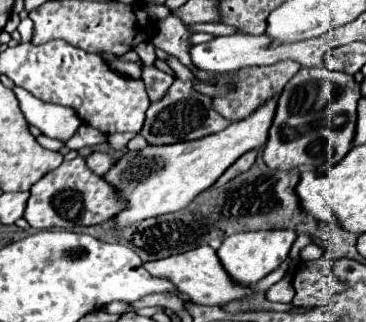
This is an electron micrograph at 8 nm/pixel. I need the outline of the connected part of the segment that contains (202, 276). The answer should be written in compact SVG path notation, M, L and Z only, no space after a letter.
M209 245L191 249L191 251L185 251L179 255L171 255L165 259L143 263L143 267L155 277L163 277L163 279L171 281L179 293L189 295L189 299L193 303L201 303L201 305L223 305L227 301L241 299L251 293L251 291L243 291L241 287L235 287L235 283L231 283L231 279L227 279L227 273L219 267L217 253Z

